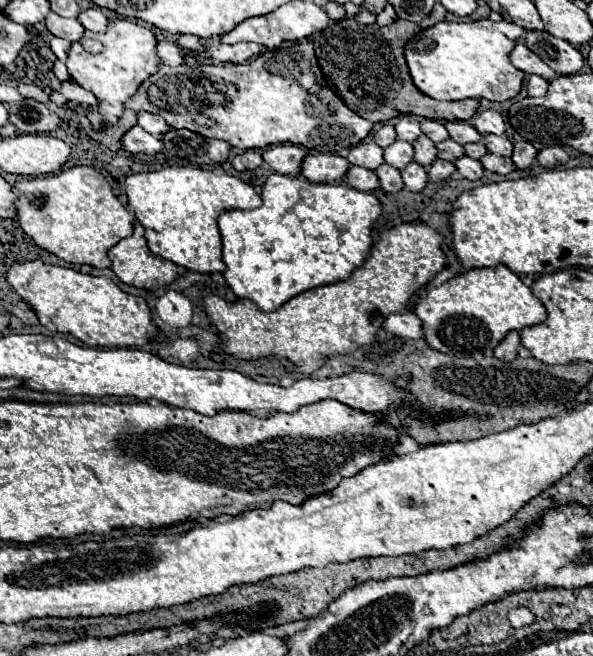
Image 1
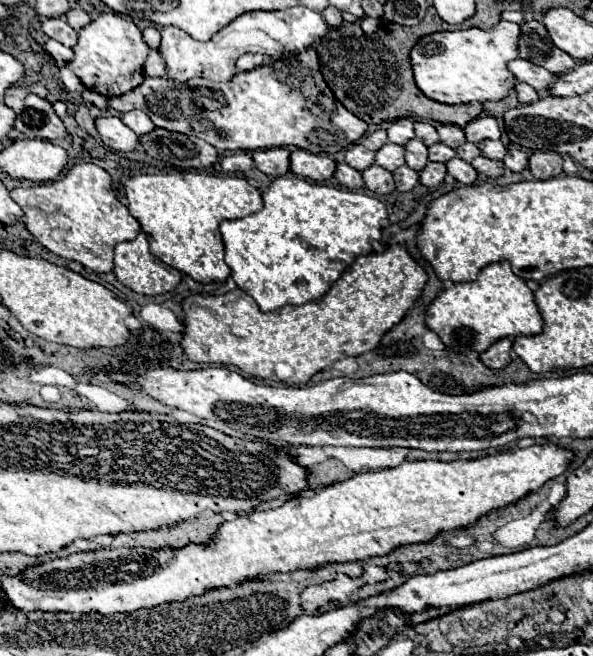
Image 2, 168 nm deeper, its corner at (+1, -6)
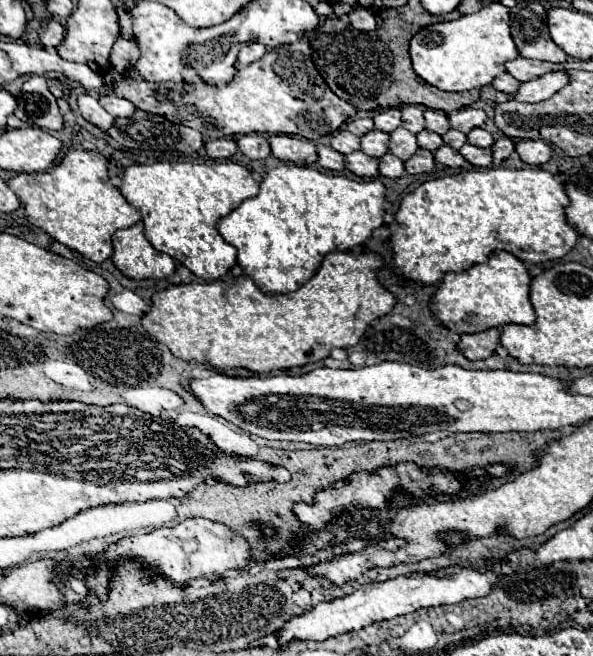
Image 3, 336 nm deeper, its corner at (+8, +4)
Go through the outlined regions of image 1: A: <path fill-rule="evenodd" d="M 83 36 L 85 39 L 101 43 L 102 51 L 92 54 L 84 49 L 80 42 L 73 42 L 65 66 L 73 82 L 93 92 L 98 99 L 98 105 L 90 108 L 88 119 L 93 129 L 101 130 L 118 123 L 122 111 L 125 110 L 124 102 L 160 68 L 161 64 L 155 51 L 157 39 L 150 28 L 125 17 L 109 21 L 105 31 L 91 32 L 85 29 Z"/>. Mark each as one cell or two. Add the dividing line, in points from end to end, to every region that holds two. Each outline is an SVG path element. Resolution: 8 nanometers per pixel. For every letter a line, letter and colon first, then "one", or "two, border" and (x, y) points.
A: one

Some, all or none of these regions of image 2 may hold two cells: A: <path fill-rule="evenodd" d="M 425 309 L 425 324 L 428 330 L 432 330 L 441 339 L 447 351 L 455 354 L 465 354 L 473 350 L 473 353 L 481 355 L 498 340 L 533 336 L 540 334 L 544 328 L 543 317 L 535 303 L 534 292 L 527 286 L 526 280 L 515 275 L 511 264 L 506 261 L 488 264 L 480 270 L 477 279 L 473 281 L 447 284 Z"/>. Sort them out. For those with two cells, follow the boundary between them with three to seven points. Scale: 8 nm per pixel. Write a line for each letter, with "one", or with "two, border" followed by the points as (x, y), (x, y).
A: one

